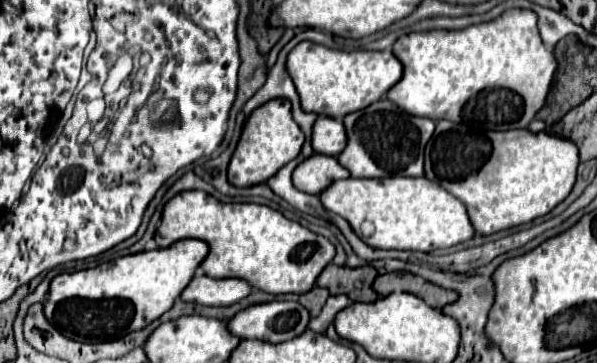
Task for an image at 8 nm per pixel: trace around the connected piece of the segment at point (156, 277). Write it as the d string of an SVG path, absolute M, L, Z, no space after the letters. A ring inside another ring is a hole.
M182 239L168 249L142 251L94 269L56 275L50 283L50 299L44 305L46 319L68 339L88 343L114 341L132 331L140 331L174 307L208 253L208 243Z

